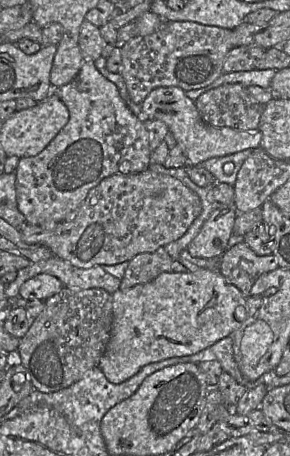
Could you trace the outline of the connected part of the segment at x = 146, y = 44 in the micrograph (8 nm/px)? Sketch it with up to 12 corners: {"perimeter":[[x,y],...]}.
{"perimeter":[[163,21],[121,45],[131,100],[205,87],[233,31]]}

